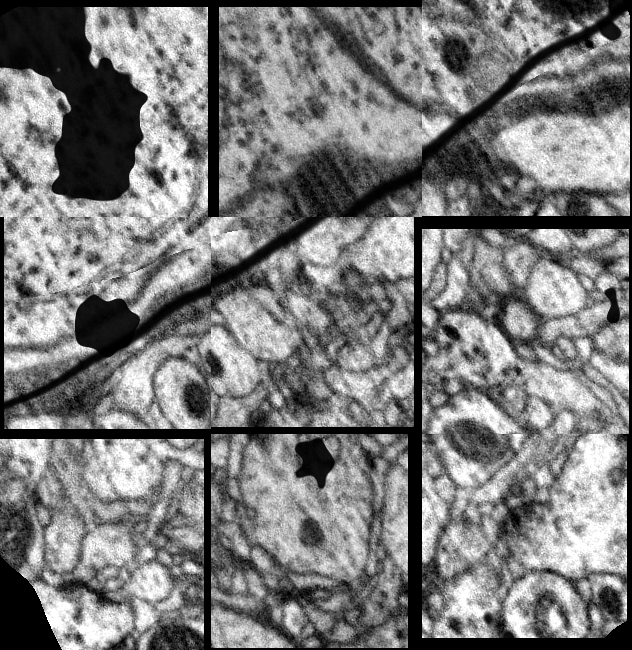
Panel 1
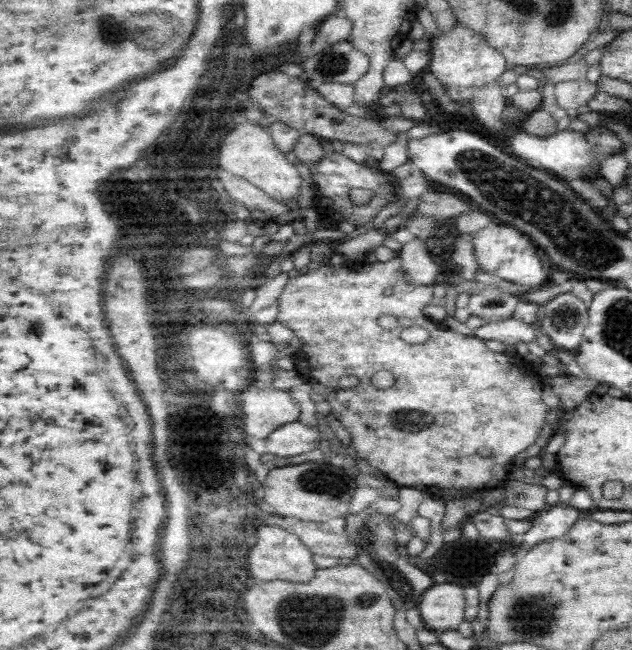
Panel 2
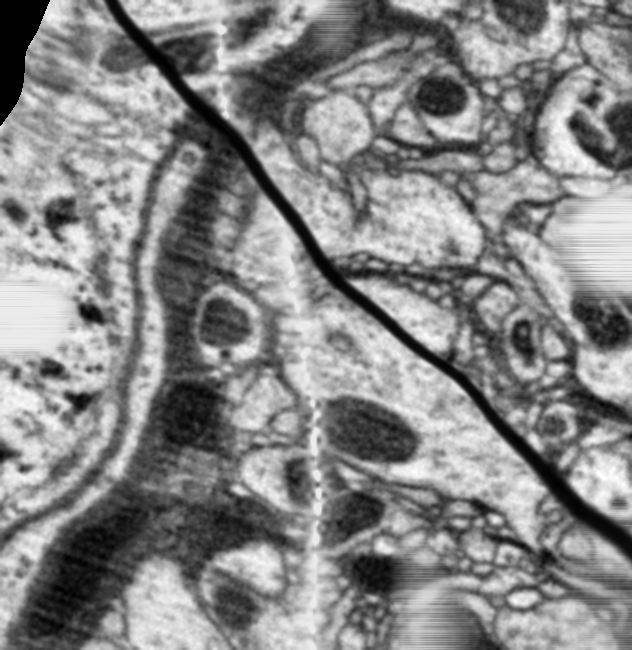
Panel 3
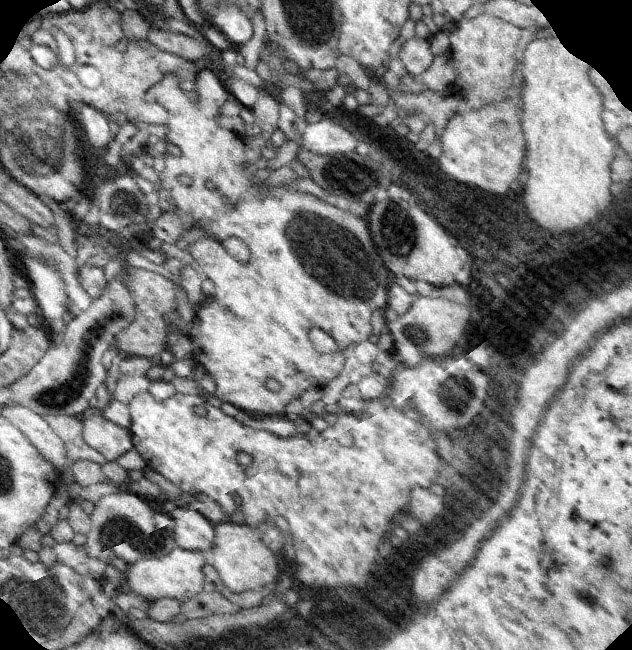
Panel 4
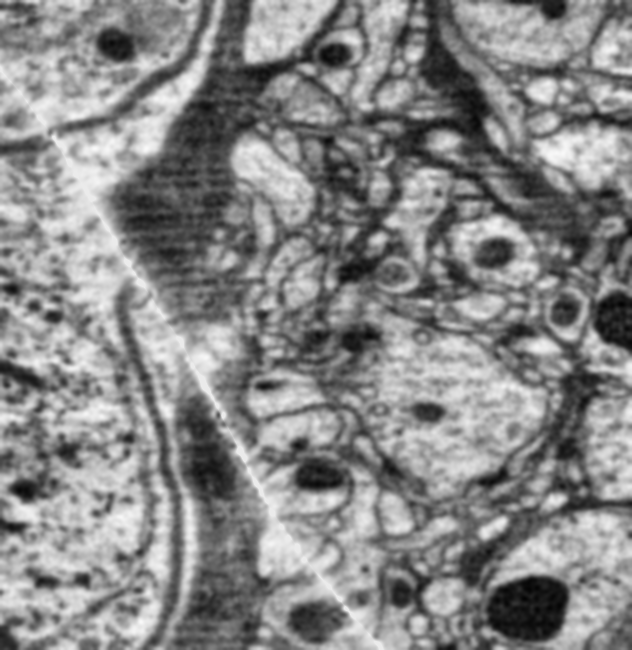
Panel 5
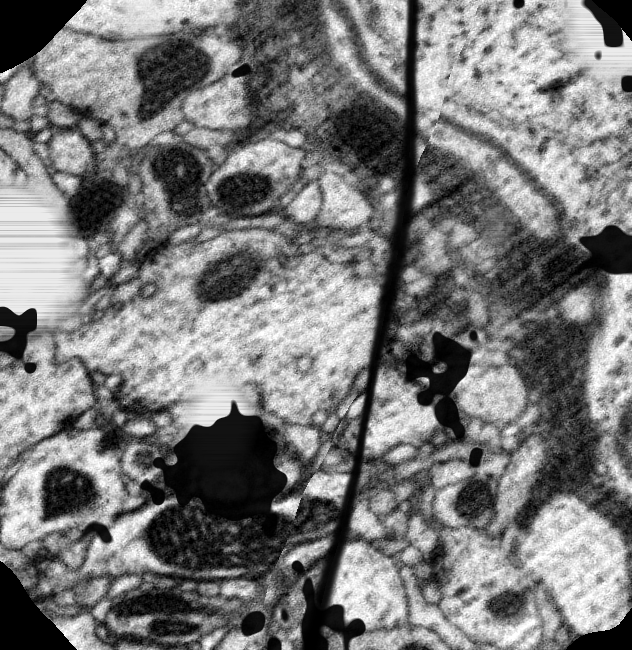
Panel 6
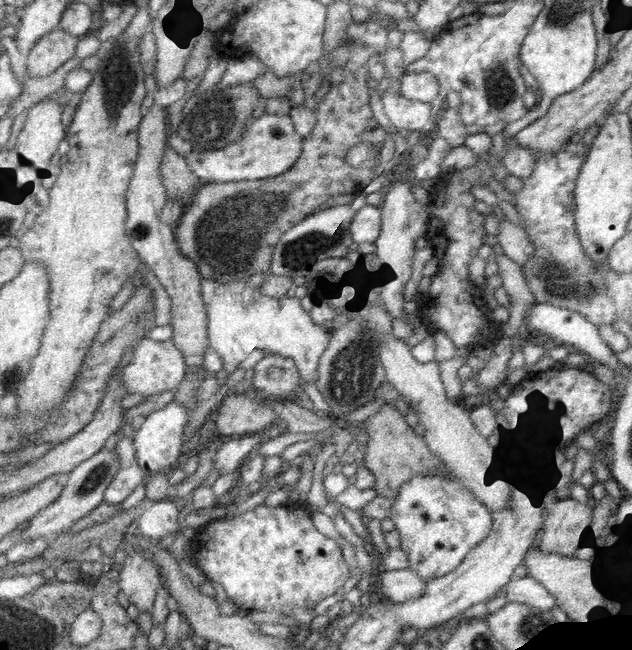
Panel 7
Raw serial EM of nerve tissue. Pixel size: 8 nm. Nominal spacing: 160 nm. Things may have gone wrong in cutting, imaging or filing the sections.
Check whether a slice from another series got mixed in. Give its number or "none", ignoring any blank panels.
7

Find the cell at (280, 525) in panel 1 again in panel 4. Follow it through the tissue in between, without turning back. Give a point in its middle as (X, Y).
(312, 262)

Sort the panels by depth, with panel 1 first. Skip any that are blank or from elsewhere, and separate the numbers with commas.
1, 5, 2, 6, 3, 4

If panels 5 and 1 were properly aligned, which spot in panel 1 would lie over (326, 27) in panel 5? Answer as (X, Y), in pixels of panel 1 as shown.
(584, 181)

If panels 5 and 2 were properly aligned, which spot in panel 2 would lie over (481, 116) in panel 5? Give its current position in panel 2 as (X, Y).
(485, 122)

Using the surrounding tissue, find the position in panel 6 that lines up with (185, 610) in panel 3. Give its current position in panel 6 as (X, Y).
(196, 22)

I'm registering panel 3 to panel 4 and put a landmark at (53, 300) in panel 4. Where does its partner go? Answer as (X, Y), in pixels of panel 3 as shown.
(588, 309)

